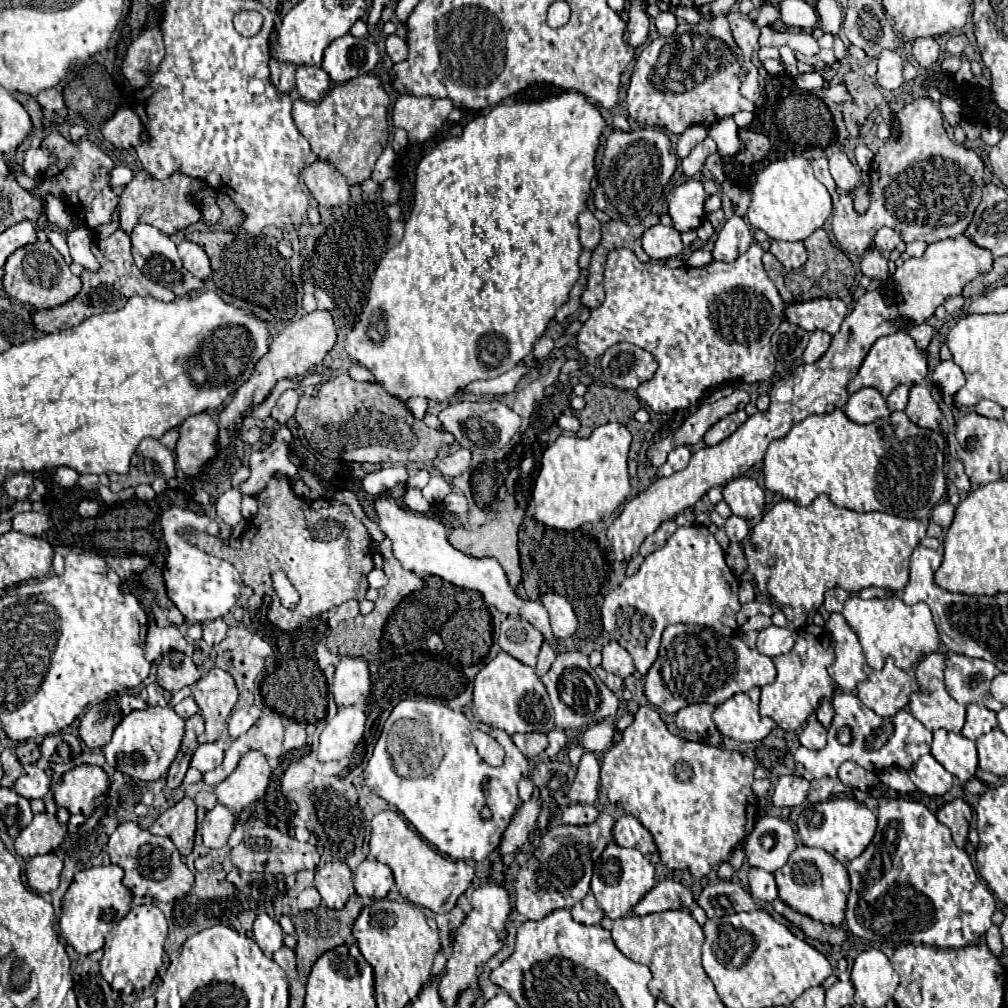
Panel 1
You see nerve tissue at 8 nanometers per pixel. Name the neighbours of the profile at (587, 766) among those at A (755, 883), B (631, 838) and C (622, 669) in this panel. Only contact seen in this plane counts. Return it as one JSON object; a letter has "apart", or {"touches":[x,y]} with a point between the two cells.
{"A":"apart","B":"apart","C":"apart"}

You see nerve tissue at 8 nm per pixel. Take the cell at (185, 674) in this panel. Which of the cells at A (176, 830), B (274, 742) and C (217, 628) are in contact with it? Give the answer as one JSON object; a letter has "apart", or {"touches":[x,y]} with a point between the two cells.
{"A":"apart","B":"apart","C":"apart"}

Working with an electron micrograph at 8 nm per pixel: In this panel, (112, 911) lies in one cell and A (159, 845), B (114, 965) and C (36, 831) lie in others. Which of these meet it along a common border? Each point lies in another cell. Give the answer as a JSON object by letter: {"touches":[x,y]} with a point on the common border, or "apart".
{"A":{"touches":[123,877]},"B":{"touches":[107,935]},"C":"apart"}

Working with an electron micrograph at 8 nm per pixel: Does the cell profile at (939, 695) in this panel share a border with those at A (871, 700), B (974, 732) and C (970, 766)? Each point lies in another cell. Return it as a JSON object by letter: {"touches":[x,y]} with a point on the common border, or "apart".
{"A":{"touches":[914,692]},"B":{"touches":[965,719]},"C":{"touches":[946,729]}}

